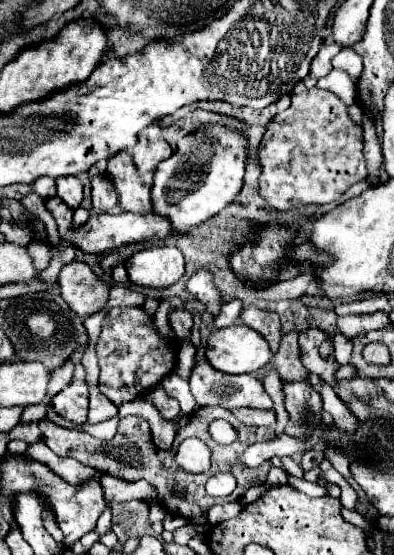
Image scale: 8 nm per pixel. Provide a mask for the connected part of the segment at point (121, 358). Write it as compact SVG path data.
M140 306L110 308L106 312L96 354L100 362L98 388L116 406L144 396L148 392L146 388L154 388L166 374L170 374L170 368L174 368L172 344L158 332L152 316L148 316Z

